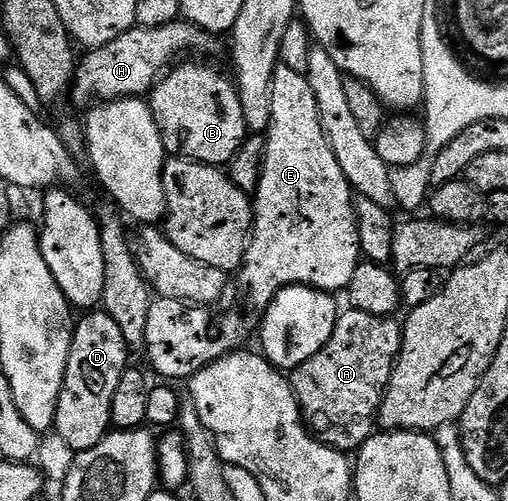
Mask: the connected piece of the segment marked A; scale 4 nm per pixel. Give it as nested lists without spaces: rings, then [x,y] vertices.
[[[352,308],[344,309],[337,317],[327,344],[315,356],[292,369],[291,385],[301,417],[310,426],[310,433],[325,446],[334,446],[342,452],[357,452],[371,436],[381,397],[401,353],[403,330],[395,321]]]

